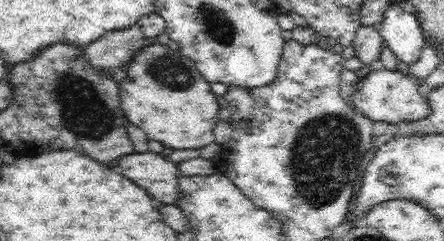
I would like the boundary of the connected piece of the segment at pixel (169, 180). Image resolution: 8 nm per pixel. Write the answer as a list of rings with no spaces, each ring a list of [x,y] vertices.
[[[134,152],[119,158],[118,165],[125,177],[143,187],[151,197],[167,205],[176,205],[180,194],[179,163],[175,164],[157,153]]]

